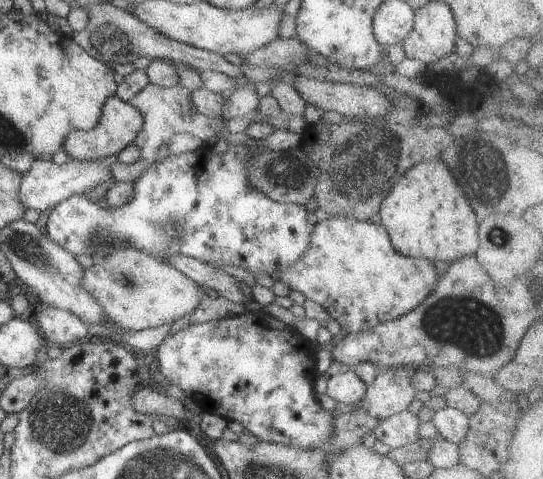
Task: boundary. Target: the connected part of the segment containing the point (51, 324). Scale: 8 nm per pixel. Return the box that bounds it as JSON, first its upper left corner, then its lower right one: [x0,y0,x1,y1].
[37,306,89,346]

